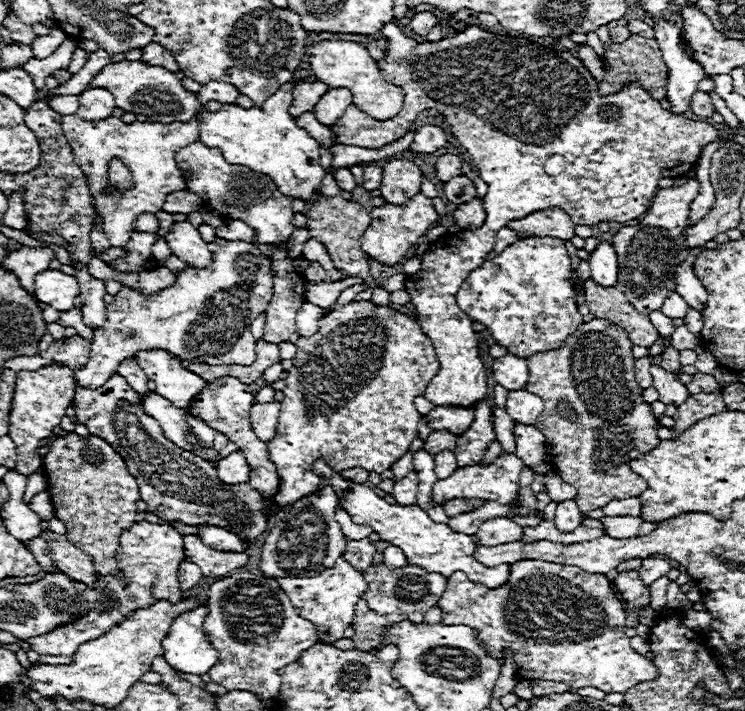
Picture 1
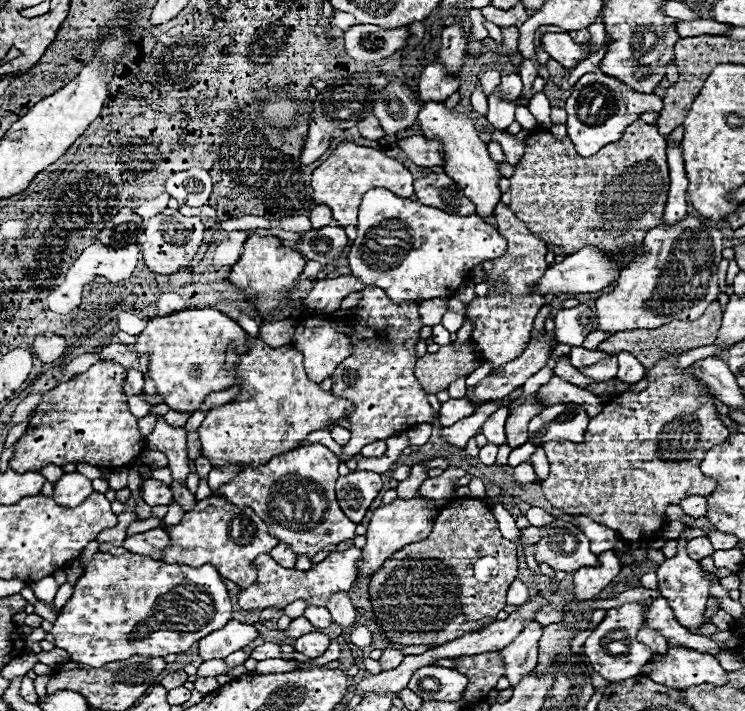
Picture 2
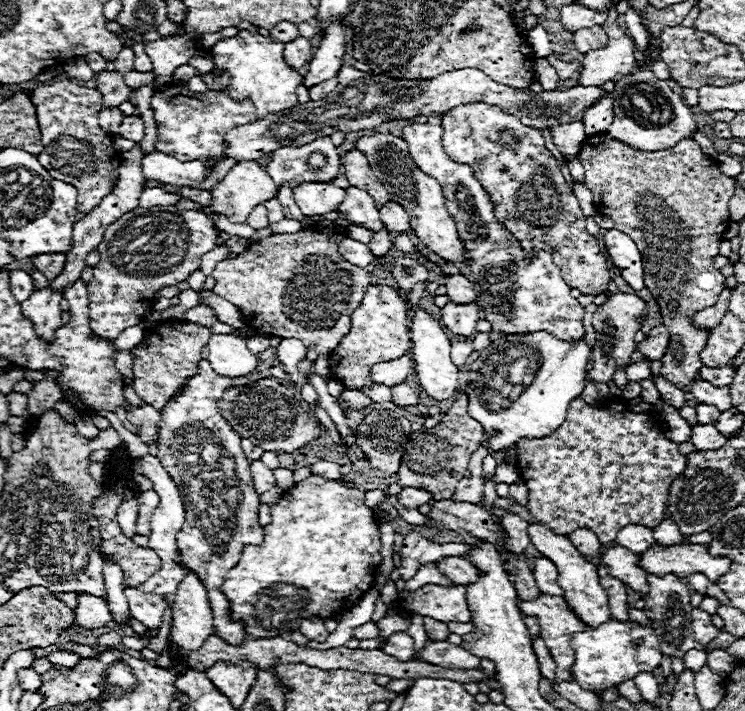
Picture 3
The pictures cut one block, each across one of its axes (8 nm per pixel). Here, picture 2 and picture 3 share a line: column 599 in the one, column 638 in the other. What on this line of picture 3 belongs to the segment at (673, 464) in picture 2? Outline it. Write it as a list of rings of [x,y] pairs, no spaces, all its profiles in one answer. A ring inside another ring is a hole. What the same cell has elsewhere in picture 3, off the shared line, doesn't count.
[[[576,398],[568,408],[568,420],[552,436],[518,442],[518,472],[530,490],[528,510],[532,516],[564,536],[574,532],[574,528],[592,528],[602,544],[614,542],[618,532],[628,524],[644,524],[648,528],[660,524],[670,484],[680,476],[684,466],[686,456],[678,452],[678,444],[664,438],[658,422],[650,414],[630,412],[624,402],[608,402],[604,408],[592,408],[582,398]]]

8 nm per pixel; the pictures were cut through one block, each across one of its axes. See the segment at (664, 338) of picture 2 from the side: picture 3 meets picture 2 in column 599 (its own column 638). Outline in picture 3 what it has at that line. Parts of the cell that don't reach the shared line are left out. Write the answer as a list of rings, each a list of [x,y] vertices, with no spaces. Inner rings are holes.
[[[660,324],[650,330],[648,338],[642,344],[638,344],[638,350],[650,360],[662,360],[666,348],[668,348],[668,342],[670,342],[670,332],[664,324]]]

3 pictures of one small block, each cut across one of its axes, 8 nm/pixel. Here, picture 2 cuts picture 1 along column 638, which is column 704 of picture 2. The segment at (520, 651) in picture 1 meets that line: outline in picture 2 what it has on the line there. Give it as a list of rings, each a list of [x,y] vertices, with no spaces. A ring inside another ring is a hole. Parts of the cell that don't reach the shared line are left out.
[[[668,648],[668,654],[656,660],[652,666],[654,670],[650,672],[648,678],[678,690],[688,686],[700,686],[700,684],[726,684],[726,670],[718,664],[718,660],[712,654],[702,654],[688,648]]]

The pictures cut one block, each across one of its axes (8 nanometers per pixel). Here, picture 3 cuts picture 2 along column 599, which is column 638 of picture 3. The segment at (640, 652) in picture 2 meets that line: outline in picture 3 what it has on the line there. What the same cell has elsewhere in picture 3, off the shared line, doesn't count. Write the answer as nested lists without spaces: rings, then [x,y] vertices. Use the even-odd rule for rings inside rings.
[[[618,620],[604,622],[598,628],[580,632],[572,636],[572,646],[576,650],[576,660],[572,666],[574,680],[586,690],[606,690],[610,686],[618,686],[624,678],[634,678],[638,672],[652,672],[658,668],[662,654],[660,654],[660,640],[654,634],[652,626],[640,626],[636,622],[624,624]]]

